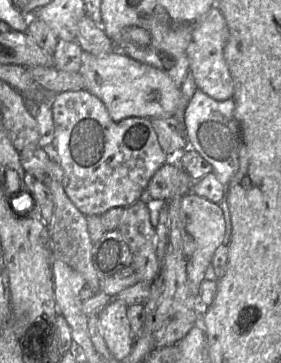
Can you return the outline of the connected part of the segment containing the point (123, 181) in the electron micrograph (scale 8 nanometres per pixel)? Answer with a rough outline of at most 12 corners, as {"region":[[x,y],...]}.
{"region":[[86,90],[51,101],[68,198],[85,216],[144,199],[167,161],[150,119]]}

